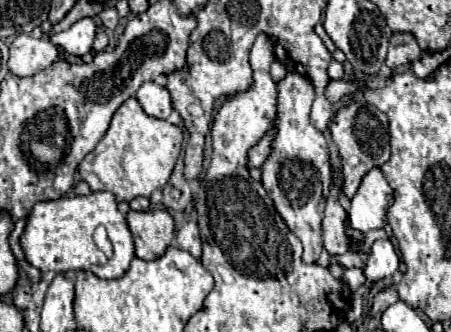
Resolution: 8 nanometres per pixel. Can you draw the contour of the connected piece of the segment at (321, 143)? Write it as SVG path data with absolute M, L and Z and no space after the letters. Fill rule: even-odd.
M288 72L276 82L276 90L278 114L272 122L272 150L262 164L262 186L270 194L276 212L282 216L290 232L302 242L302 262L314 264L324 250L320 238L320 218L324 216L322 210L326 202L326 184L330 178L328 144L322 132L318 132L310 122L310 106L314 100L312 82L298 72Z

